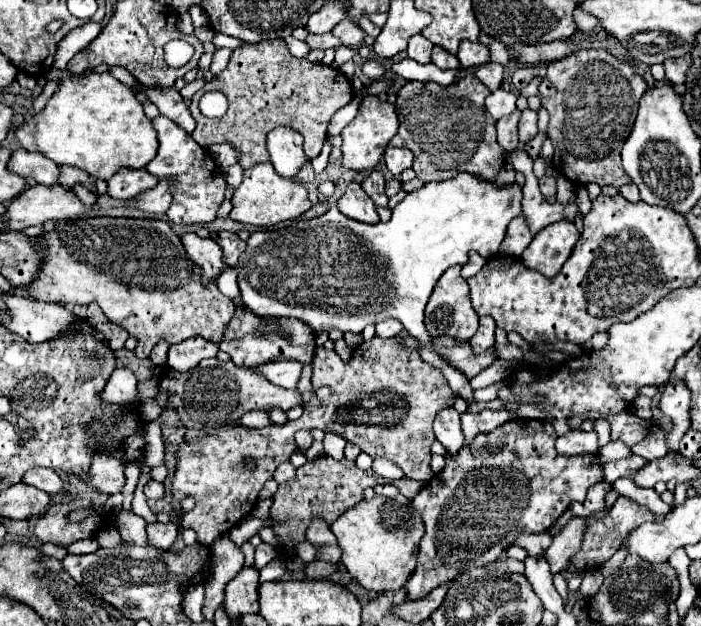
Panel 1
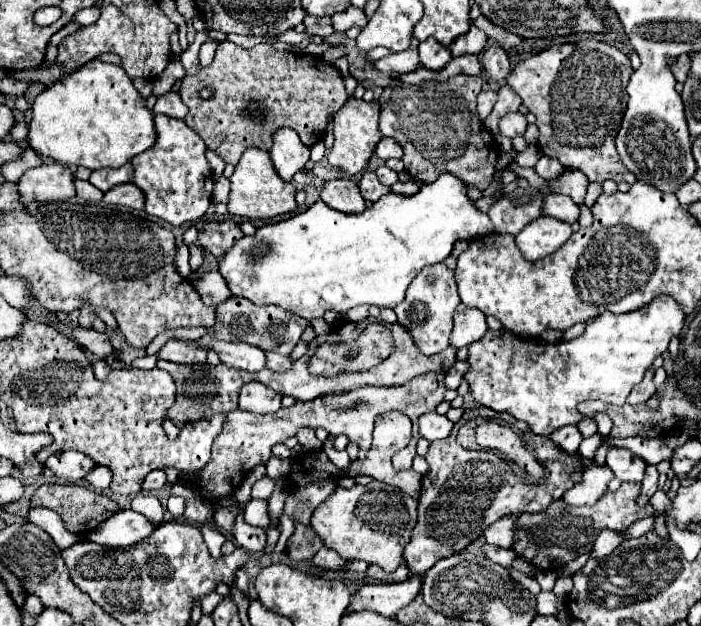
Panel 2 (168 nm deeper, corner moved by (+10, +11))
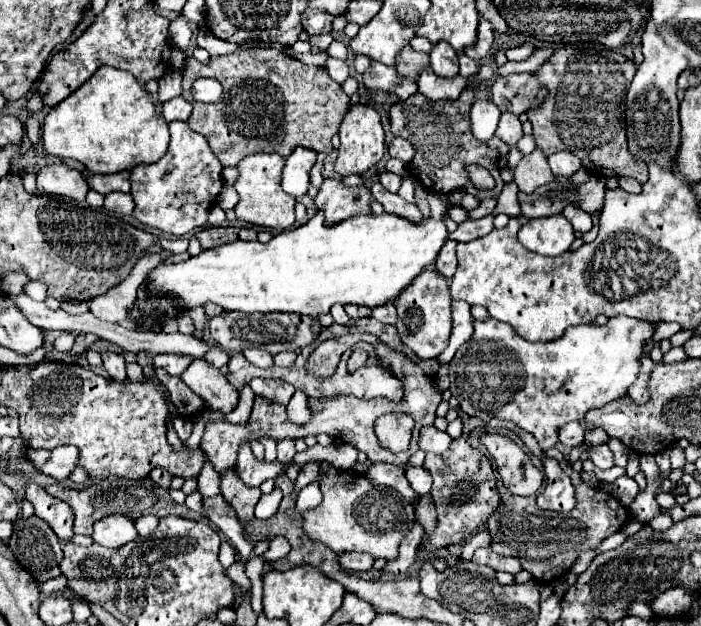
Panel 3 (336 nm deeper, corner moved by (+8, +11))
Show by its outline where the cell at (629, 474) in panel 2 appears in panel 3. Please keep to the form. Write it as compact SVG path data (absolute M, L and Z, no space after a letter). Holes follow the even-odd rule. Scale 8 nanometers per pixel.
M596 446L596 448L592 448L592 452L590 452L588 458L590 458L598 468L602 468L602 470L614 466L614 456L612 456L612 452L610 452L608 446Z

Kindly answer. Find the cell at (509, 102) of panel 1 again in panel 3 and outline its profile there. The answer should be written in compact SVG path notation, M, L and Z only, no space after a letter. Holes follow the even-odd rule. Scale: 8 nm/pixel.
M476 100L472 104L472 112L470 112L470 128L476 140L480 142L488 142L498 126L500 120L500 110L496 108L496 104L492 100Z

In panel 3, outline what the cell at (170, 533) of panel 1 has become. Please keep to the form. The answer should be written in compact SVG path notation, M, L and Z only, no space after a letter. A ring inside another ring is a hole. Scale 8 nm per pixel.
M106 516L94 524L94 542L106 548L120 548L138 536L134 522L124 516Z

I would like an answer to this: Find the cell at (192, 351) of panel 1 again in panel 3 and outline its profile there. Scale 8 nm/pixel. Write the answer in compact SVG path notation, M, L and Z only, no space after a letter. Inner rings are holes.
M194 360L180 376L202 400L208 408L216 412L232 412L238 404L238 392L220 374L220 370L212 368L204 360Z

